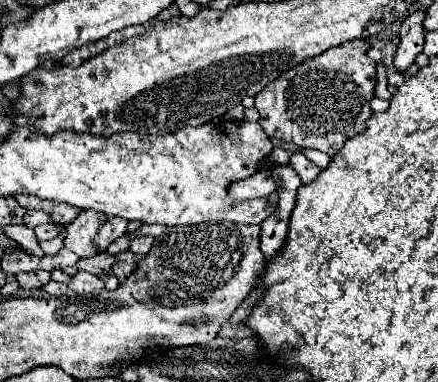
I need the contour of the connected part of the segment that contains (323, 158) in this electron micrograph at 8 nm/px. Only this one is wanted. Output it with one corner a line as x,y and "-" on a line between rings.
303,149
302,153
322,170
324,170
331,161
331,157
328,154
319,150

